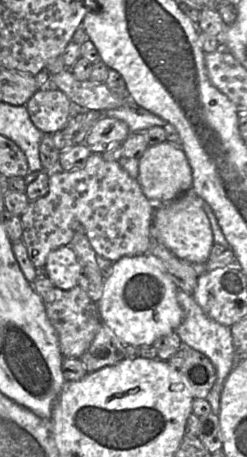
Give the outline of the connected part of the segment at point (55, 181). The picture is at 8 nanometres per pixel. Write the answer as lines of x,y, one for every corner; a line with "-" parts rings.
91,154
85,166
75,171
56,169
49,177
48,193
34,201
20,215
23,226
22,241
35,268
45,266
48,254
60,246
69,245
77,226
82,224
88,240
96,252
112,262
124,256
147,254
152,245
152,221
156,204
143,193
138,180
133,179
118,161
106,161
102,154

